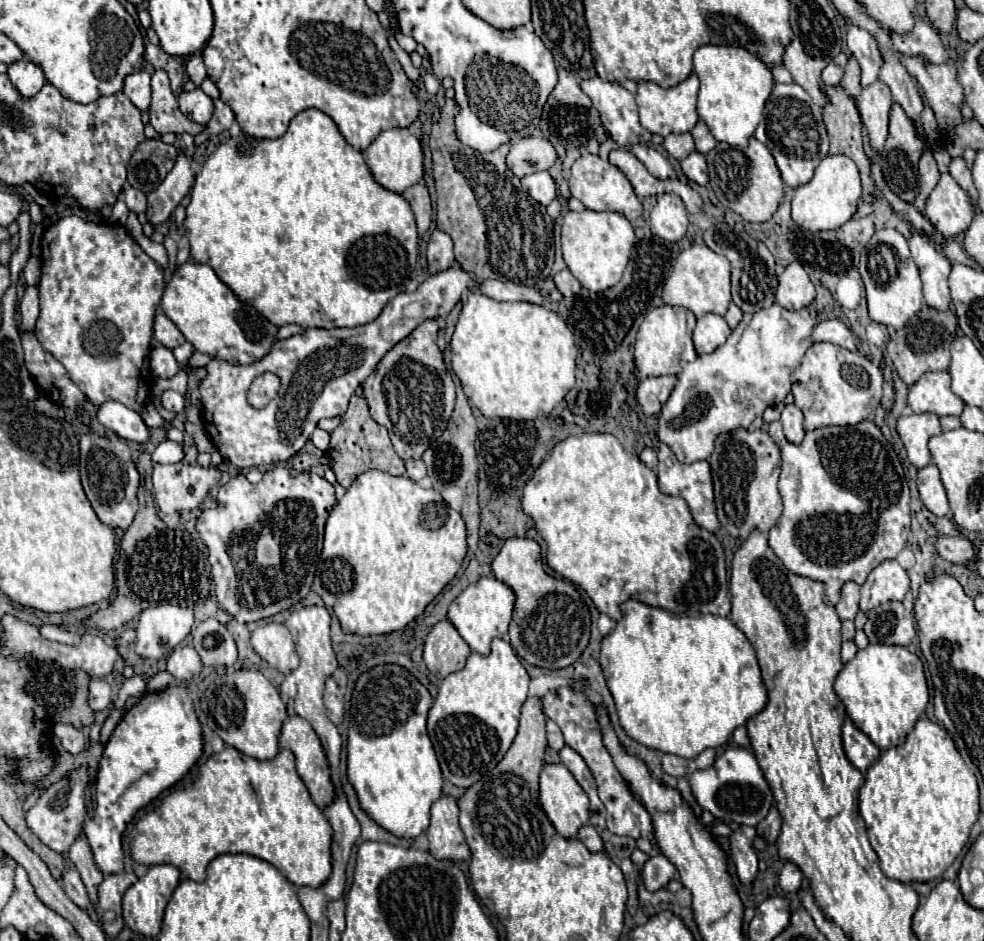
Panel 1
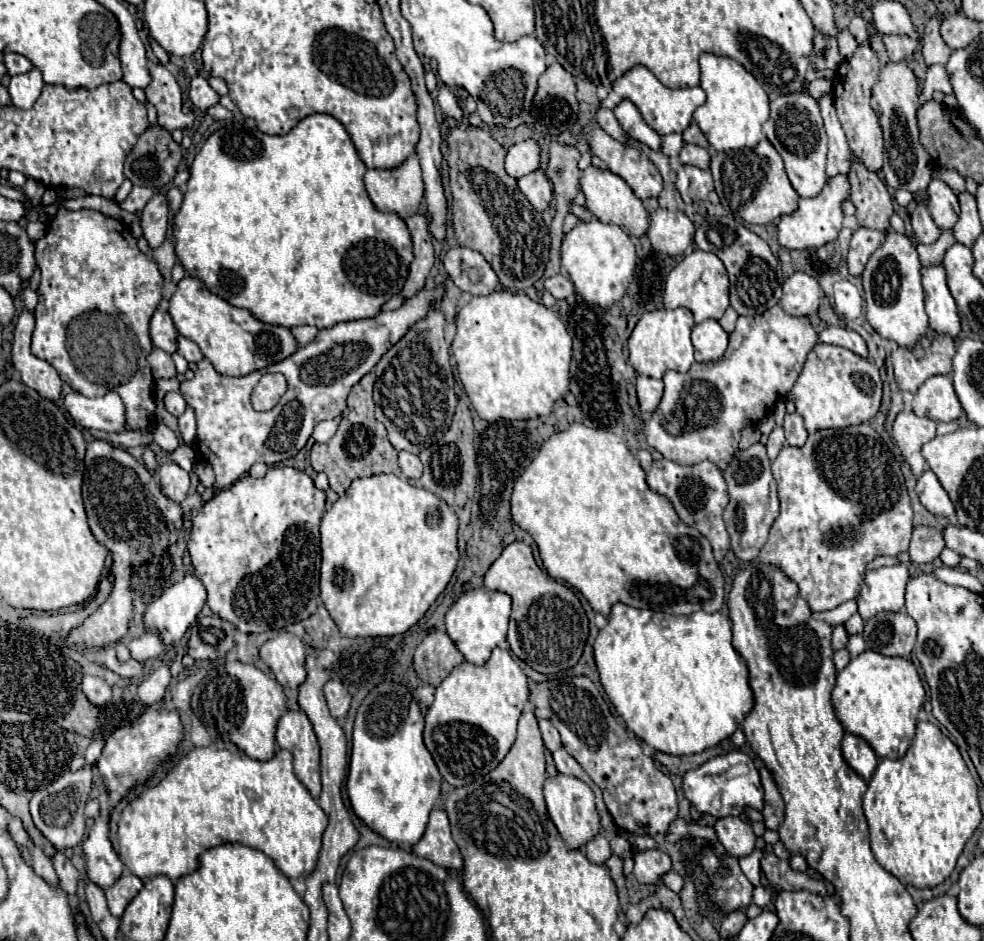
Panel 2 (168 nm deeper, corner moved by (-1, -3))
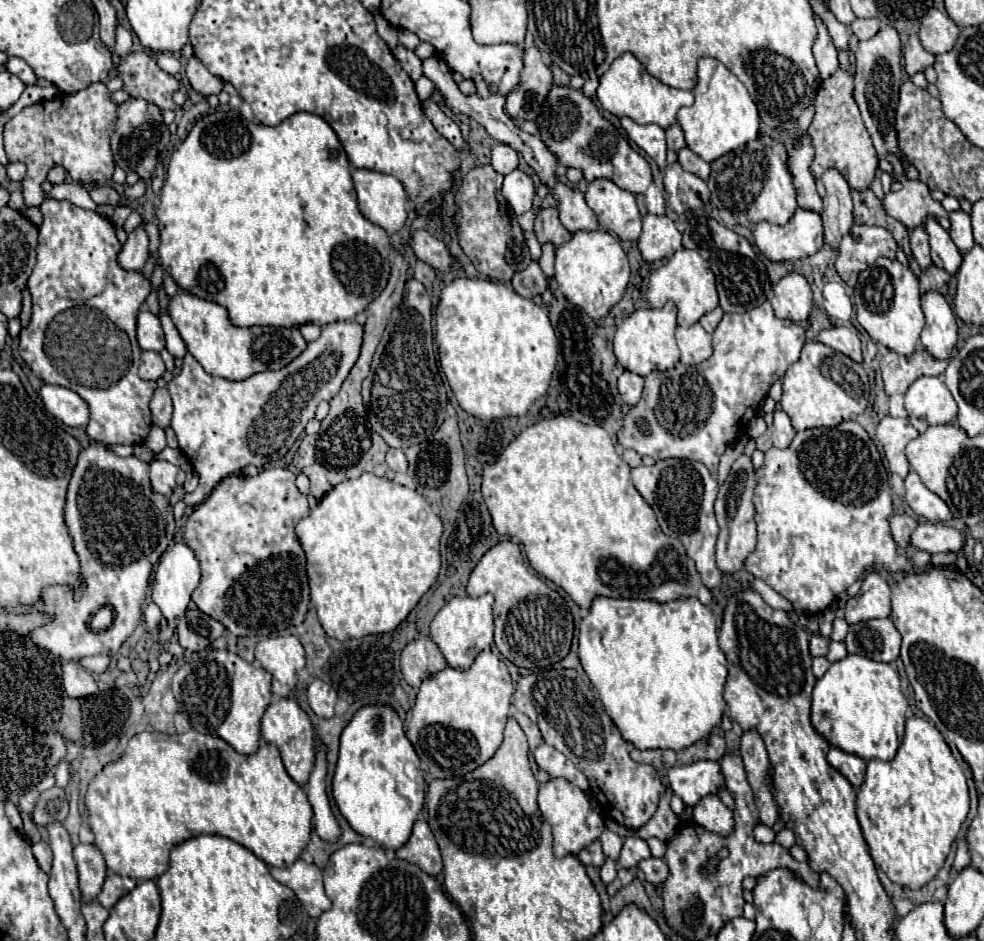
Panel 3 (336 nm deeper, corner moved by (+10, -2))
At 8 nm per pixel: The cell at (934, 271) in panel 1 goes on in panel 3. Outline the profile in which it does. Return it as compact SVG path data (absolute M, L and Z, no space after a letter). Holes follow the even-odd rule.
M927 292L921 298L925 312L925 328L921 334L923 348L937 360L949 360L957 344L957 320L947 300L937 292Z

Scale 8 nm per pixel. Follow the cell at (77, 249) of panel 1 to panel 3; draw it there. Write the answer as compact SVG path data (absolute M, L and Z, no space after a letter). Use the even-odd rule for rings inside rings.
M45 198L39 208L43 212L43 224L41 224L41 230L39 230L37 264L35 264L31 276L29 276L29 282L27 282L27 288L29 288L31 298L33 298L33 318L31 318L31 324L25 330L21 330L21 334L19 334L19 352L21 352L21 358L33 370L33 374L39 376L43 382L69 388L69 390L77 392L87 402L87 406L89 406L89 422L87 422L85 432L87 432L87 436L93 442L103 442L103 444L141 444L141 442L145 442L145 438L147 438L147 434L151 430L149 402L151 402L151 396L153 396L157 384L155 382L145 382L137 374L141 348L139 348L137 338L135 338L135 324L137 324L139 306L145 302L145 298L151 292L151 282L141 272L127 272L127 270L123 270L117 264L117 254L121 250L121 244L119 244L119 240L115 236L113 224L107 218L99 216L93 210L83 210L83 208L73 206L67 200L55 200L55 198Z

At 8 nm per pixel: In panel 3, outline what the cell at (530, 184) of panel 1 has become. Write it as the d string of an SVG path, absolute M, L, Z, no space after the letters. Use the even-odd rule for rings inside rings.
M513 170L505 176L503 180L503 188L501 188L503 196L507 198L511 210L519 216L525 214L533 208L533 196L535 196L535 186L533 180L523 172L523 170Z

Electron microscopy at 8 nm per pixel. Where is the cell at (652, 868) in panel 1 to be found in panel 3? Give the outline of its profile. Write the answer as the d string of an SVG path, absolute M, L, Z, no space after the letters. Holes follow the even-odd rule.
M625 838L623 842L623 848L621 848L621 856L619 856L619 866L623 868L633 868L639 864L639 860L645 860L649 858L651 852L649 852L649 846L645 840L641 838Z

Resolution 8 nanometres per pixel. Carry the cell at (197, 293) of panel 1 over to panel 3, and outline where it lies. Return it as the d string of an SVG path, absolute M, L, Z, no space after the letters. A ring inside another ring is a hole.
M179 292L171 298L169 314L181 338L185 340L187 350L197 358L197 362L201 362L205 372L227 380L245 380L257 372L281 370L307 348L307 342L301 336L299 328L239 328L229 322L227 310L223 306L195 298L187 292Z

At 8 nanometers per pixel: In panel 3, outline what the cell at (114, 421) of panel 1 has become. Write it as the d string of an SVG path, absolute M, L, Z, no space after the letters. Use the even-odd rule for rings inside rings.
M43 384L39 388L39 396L43 400L45 410L67 426L79 428L79 426L85 426L85 422L89 420L89 410L85 400L69 388Z

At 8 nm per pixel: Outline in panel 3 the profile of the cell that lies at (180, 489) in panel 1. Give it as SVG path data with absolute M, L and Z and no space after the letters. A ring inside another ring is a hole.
M153 460L151 462L151 486L155 492L163 496L171 496L175 488L175 476L177 476L177 466L165 460Z

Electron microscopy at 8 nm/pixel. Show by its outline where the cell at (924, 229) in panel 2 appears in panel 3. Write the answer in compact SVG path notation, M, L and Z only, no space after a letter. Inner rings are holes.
M919 226L917 230L911 230L909 238L911 238L911 250L913 250L915 260L919 262L921 270L927 270L933 262L931 262L931 256L929 256L929 236L925 234L923 226Z

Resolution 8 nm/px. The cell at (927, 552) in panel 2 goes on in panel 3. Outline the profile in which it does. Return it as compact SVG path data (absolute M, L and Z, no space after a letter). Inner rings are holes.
M891 514L889 526L891 526L891 534L893 534L895 542L901 548L907 548L909 546L909 534L913 532L913 526L917 526L917 520L911 518L909 514Z

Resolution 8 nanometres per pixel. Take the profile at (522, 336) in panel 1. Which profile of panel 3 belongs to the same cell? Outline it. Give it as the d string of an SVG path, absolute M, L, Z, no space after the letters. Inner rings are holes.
M455 278L441 290L435 328L439 364L467 414L481 420L523 416L547 392L559 354L558 339L547 310L521 298L511 286Z

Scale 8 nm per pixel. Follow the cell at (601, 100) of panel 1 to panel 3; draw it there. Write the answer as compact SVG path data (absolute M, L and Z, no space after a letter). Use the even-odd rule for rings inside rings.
M621 118L621 126L629 134L629 138L657 162L659 170L663 172L667 166L667 162L665 162L665 130L657 124L641 126L641 124L633 122L631 118Z

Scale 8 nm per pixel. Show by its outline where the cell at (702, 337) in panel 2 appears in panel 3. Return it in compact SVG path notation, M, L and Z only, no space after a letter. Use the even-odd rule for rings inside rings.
M693 324L689 328L677 328L675 332L677 346L681 350L683 364L699 364L707 360L713 352L711 334L701 328L701 324Z

